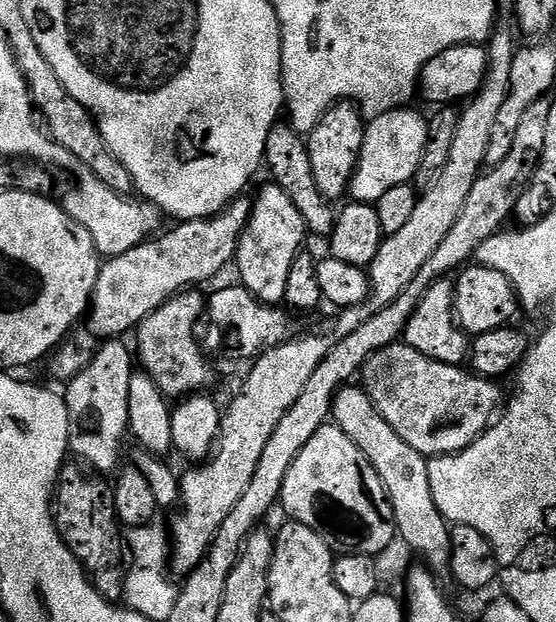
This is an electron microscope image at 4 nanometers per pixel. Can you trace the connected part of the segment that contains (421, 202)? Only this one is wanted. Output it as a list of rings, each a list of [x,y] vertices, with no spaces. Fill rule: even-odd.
[[[499,24],[491,33],[488,42],[490,63],[486,78],[477,95],[461,110],[456,127],[456,140],[448,154],[448,163],[444,163],[444,171],[440,171],[440,179],[436,179],[434,186],[419,196],[416,211],[412,211],[407,225],[383,240],[376,259],[368,267],[369,297],[362,304],[341,310],[337,314],[339,317],[334,321],[333,335],[298,335],[257,358],[249,366],[250,374],[247,375],[242,390],[235,395],[234,402],[227,409],[225,406],[222,428],[218,431],[218,440],[212,450],[212,456],[205,463],[195,464],[186,474],[181,474],[182,514],[174,521],[170,555],[171,570],[179,578],[189,577],[212,547],[224,519],[228,519],[228,511],[236,507],[240,495],[244,495],[248,483],[252,483],[252,475],[256,475],[256,463],[260,463],[260,454],[264,452],[264,447],[268,447],[272,431],[276,431],[280,419],[288,415],[288,407],[292,407],[292,403],[296,403],[296,398],[304,392],[304,386],[308,384],[312,371],[316,371],[316,367],[324,363],[324,355],[328,355],[336,338],[352,335],[352,331],[356,331],[360,323],[368,323],[368,319],[372,319],[376,311],[395,301],[406,290],[408,283],[416,279],[416,271],[420,271],[420,267],[428,263],[432,251],[440,247],[444,235],[452,231],[452,223],[460,219],[460,211],[464,211],[464,203],[472,191],[472,183],[476,183],[478,174],[483,172],[487,164],[486,152],[490,149],[490,140],[496,137],[500,107],[504,107],[504,99],[508,99],[512,59],[516,52],[515,30],[511,29]]]

